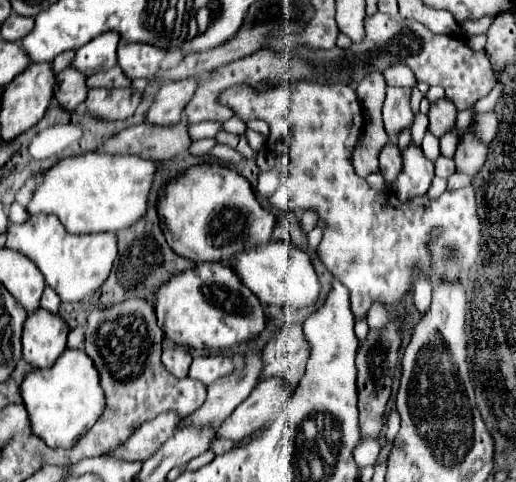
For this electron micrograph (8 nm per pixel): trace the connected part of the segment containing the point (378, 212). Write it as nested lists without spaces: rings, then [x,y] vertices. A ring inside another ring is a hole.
[[[312,82],[298,84],[280,84],[266,94],[256,94],[248,86],[236,86],[226,90],[220,96],[222,104],[230,106],[236,116],[244,122],[252,118],[266,120],[270,124],[268,150],[276,152],[276,146],[284,146],[286,152],[278,158],[278,174],[282,182],[278,190],[268,198],[270,206],[282,212],[304,212],[312,210],[318,214],[318,220],[324,222],[322,242],[318,244],[318,256],[322,264],[348,288],[352,314],[356,320],[368,318],[370,306],[380,302],[384,306],[396,306],[406,294],[414,290],[414,280],[418,274],[426,274],[432,288],[438,286],[442,278],[448,282],[462,282],[466,274],[482,262],[484,242],[482,242],[482,220],[478,216],[476,190],[464,186],[458,190],[446,190],[440,198],[430,200],[428,196],[412,198],[410,202],[398,202],[394,192],[378,192],[368,186],[364,178],[354,172],[352,152],[360,138],[364,126],[364,114],[356,92],[350,86],[318,86]],[[438,230],[438,236],[432,232]]]

